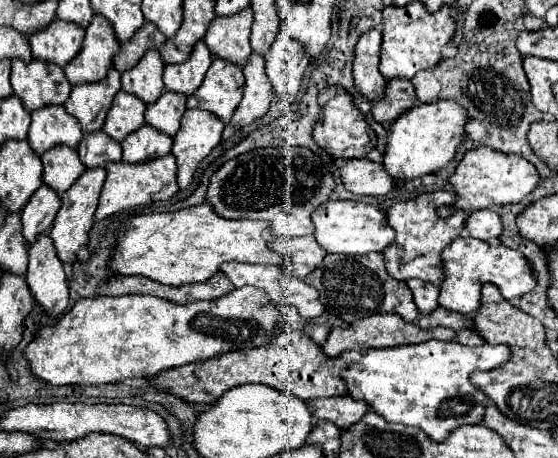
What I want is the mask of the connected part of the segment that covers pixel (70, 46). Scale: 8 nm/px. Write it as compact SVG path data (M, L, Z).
M55 17L51 25L43 27L41 31L35 31L35 35L31 33L29 47L35 59L51 61L63 67L81 51L83 37L85 29L81 25L65 23Z

